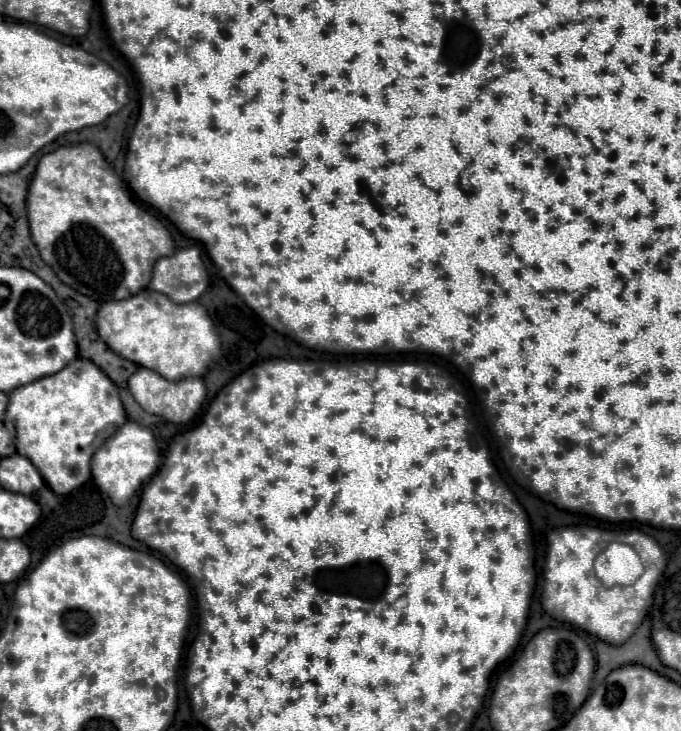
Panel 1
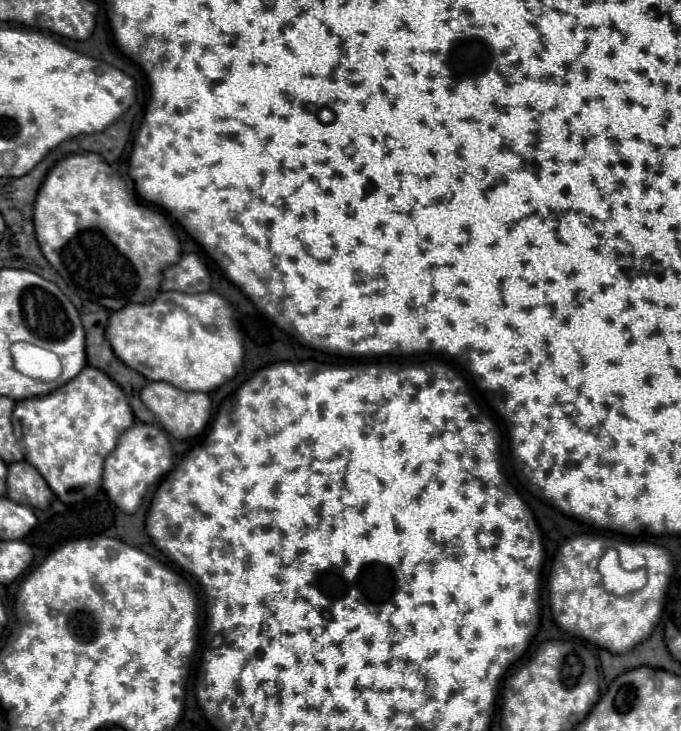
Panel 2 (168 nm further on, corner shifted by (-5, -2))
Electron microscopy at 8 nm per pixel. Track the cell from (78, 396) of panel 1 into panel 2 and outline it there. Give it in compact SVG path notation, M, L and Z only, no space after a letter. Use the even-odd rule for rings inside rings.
M85 366L65 386L37 398L15 404L11 420L14 434L24 445L23 460L33 464L57 498L65 504L91 498L101 486L105 458L113 452L117 438L135 422L125 392L105 372Z

